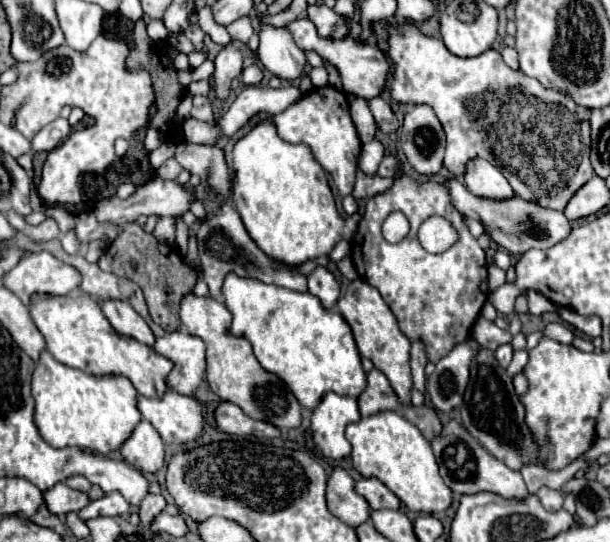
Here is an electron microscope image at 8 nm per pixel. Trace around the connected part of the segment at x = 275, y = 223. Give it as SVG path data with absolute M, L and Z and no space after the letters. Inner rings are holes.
M261 122L233 148L233 200L253 242L269 256L289 266L299 266L317 256L329 254L339 240L345 240L345 218L337 212L333 192L321 164L309 146L289 144L275 134L273 122Z

